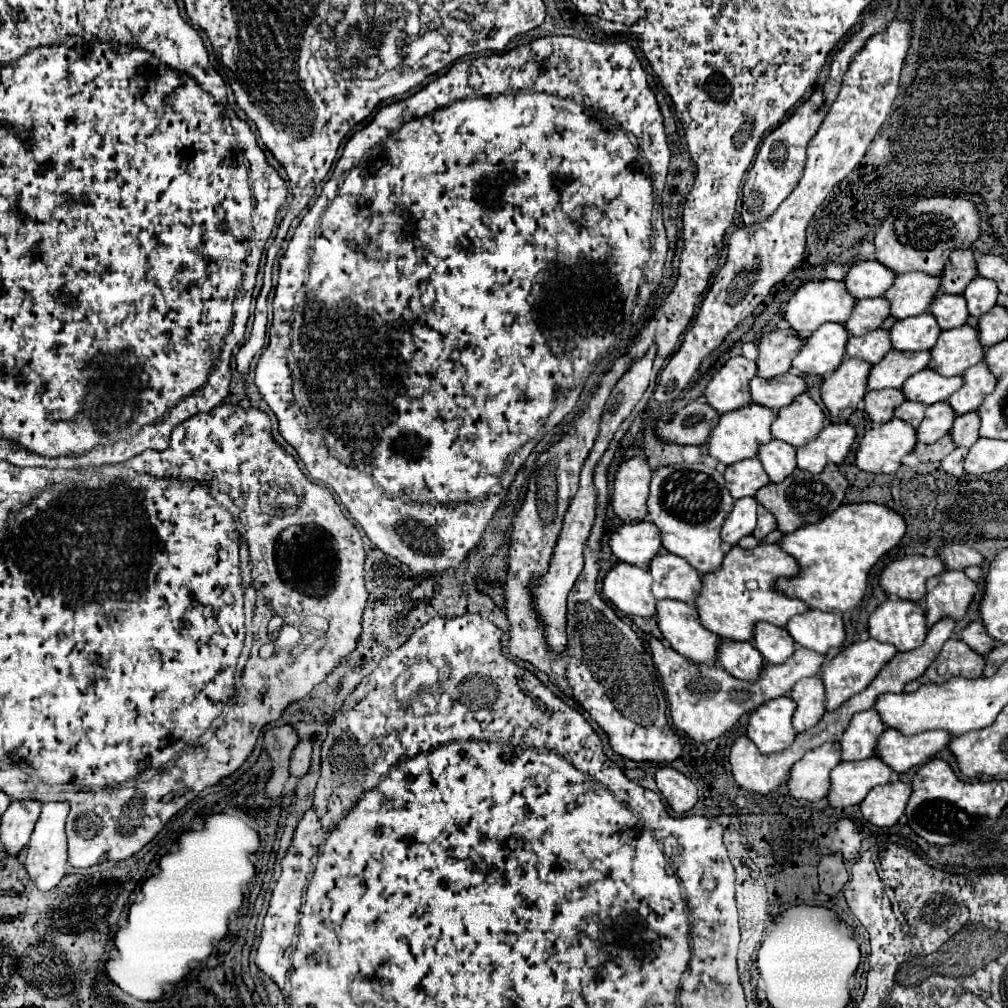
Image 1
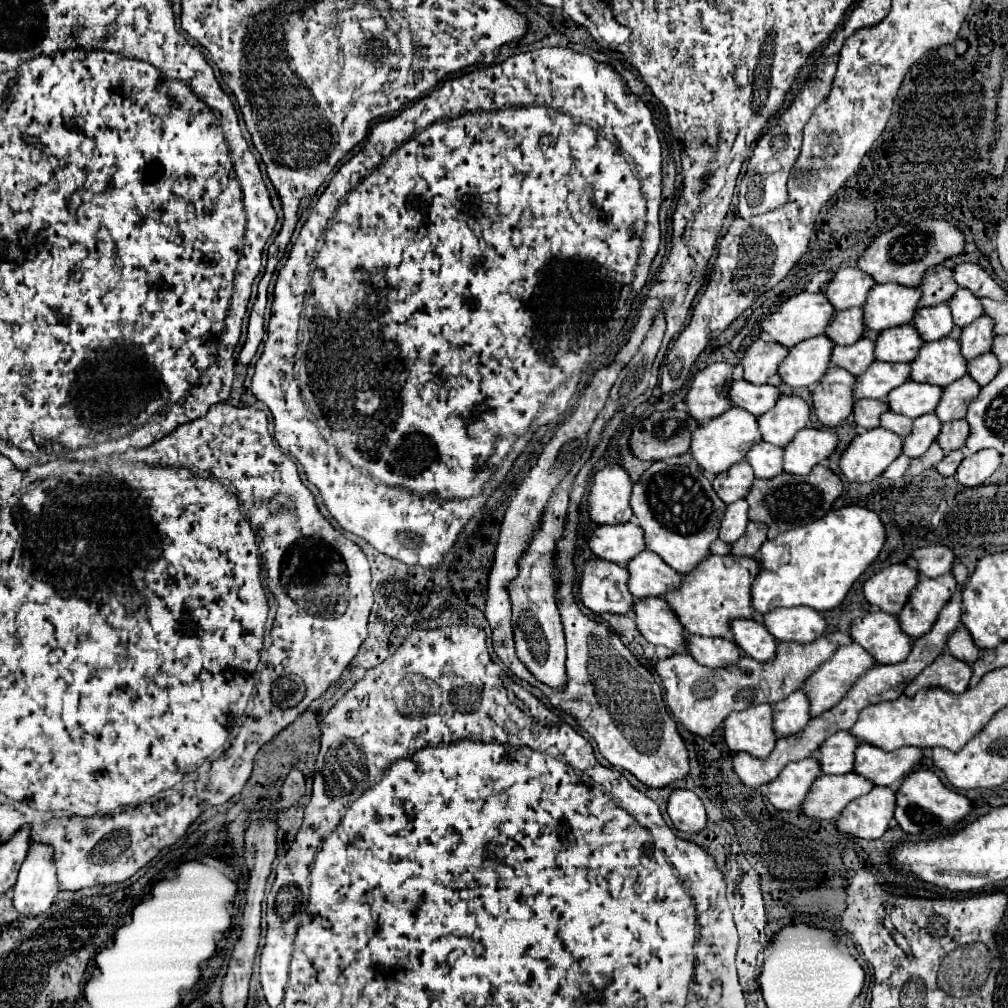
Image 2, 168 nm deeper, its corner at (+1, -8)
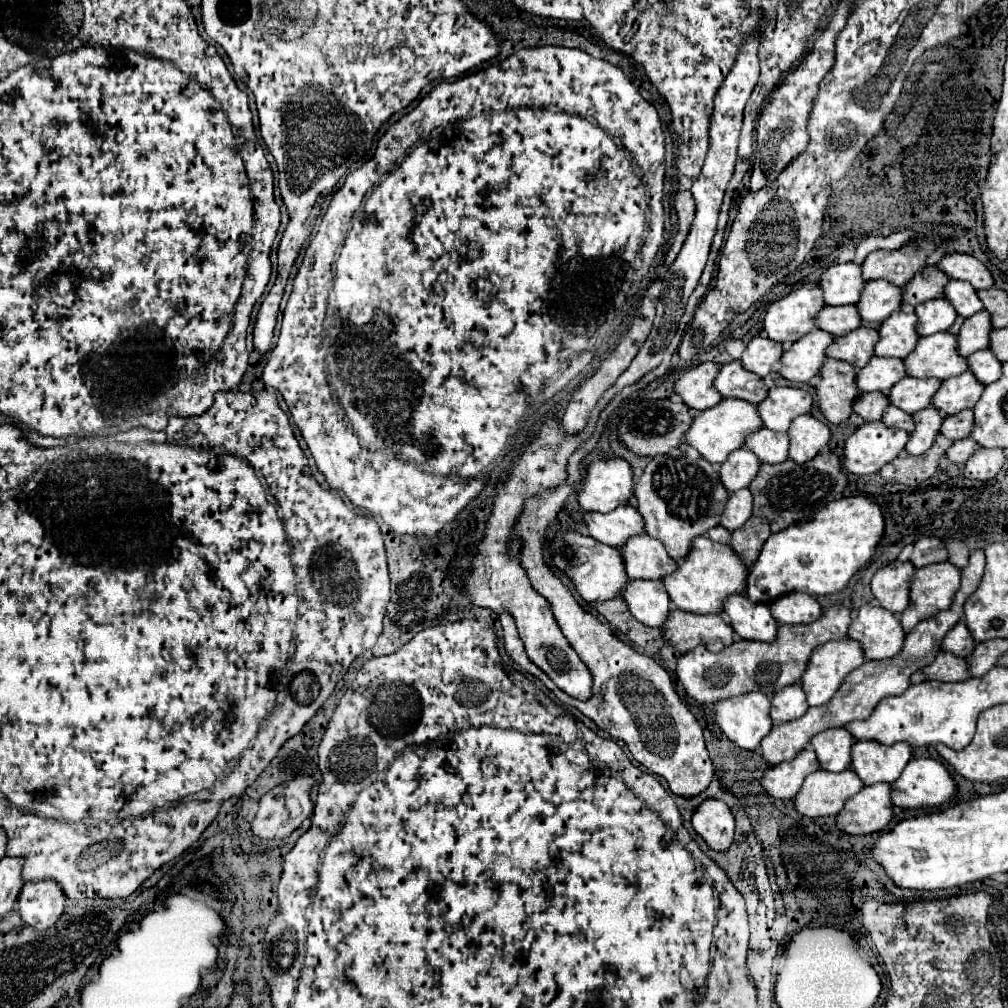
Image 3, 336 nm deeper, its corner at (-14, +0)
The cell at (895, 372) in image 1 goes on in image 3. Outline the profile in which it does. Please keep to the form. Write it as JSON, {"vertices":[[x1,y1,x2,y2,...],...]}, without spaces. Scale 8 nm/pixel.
{"vertices":[[873,356,867,366,857,372,857,388,859,392,883,392,887,394,893,384,897,384,905,376,903,360,887,360]]}

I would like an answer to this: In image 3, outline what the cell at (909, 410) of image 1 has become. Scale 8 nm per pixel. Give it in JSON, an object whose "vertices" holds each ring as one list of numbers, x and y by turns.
{"vertices":[[889,406,889,408,883,412,881,422,887,424,887,428,899,428,899,430,905,430,905,432,911,432,911,430,915,428,913,418,911,418,907,412,903,412,903,410,895,408,895,406]]}

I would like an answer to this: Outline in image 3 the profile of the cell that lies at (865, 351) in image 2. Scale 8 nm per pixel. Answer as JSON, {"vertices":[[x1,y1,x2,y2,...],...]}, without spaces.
{"vertices":[[859,326,845,336,833,338,833,342,825,350,825,354,829,358,849,362,855,368,863,368,863,364,867,364,867,360,873,356,875,340,879,340,877,330,867,328,867,326]]}

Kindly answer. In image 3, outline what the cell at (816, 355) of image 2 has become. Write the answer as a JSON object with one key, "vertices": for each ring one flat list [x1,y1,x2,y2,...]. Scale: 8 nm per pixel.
{"vertices":[[811,330,807,336,799,338,797,342,783,350,783,356,779,360,781,362,779,374,789,382,797,384,809,382,819,372,819,366,823,366,823,360,827,360,825,348,831,342,833,336,829,332]]}

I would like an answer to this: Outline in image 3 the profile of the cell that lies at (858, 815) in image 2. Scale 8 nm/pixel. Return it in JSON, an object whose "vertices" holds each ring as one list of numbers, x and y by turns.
{"vertices":[[873,784,851,796,835,822,841,832,847,834,873,834,883,830,893,818,891,786]]}

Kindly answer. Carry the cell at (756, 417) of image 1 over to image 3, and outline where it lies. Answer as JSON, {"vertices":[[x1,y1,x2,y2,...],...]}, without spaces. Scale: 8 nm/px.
{"vertices":[[723,398,719,404,699,412,693,418,693,424,685,432,685,442,689,446,693,446,707,462,723,464,723,460,727,460,727,456,733,450,743,446,745,436,759,430,761,426,763,426,763,422,759,420,759,414,755,412,753,404,749,404,745,400,739,400,739,398]]}

